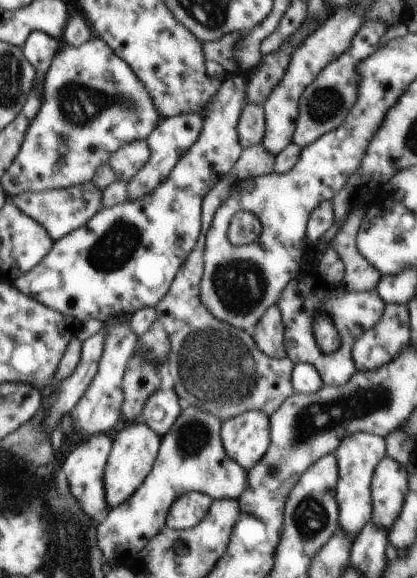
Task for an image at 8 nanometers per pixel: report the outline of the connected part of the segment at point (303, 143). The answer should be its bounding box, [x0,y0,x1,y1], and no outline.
[293,21,388,148]

